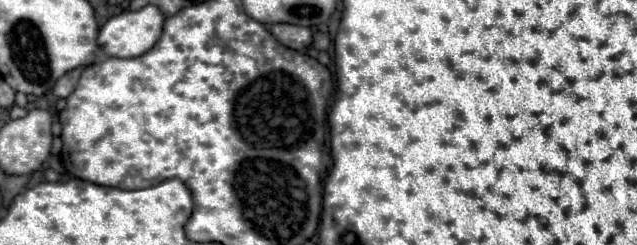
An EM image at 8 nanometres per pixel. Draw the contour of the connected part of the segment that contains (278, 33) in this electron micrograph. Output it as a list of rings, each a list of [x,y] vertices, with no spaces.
[[[273,24],[269,26],[271,34],[287,48],[307,52],[307,48],[313,44],[313,36],[309,28],[299,28],[293,24]]]

